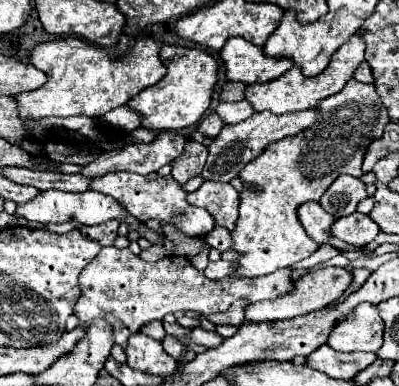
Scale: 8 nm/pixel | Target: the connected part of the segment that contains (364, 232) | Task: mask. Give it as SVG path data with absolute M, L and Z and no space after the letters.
M354 212L354 214L338 218L332 224L330 230L332 230L332 234L336 238L340 238L346 244L356 246L356 248L370 244L376 238L376 234L380 232L376 222L368 214L360 214L360 212Z

